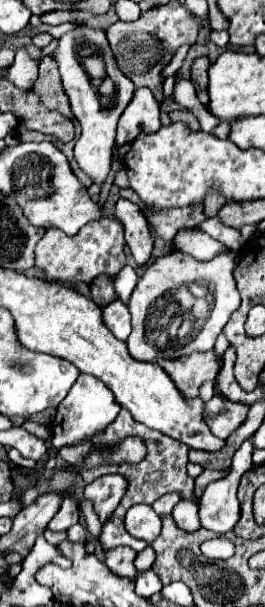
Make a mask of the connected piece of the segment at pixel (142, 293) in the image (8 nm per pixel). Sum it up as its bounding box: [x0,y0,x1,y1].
[126,251,240,361]

